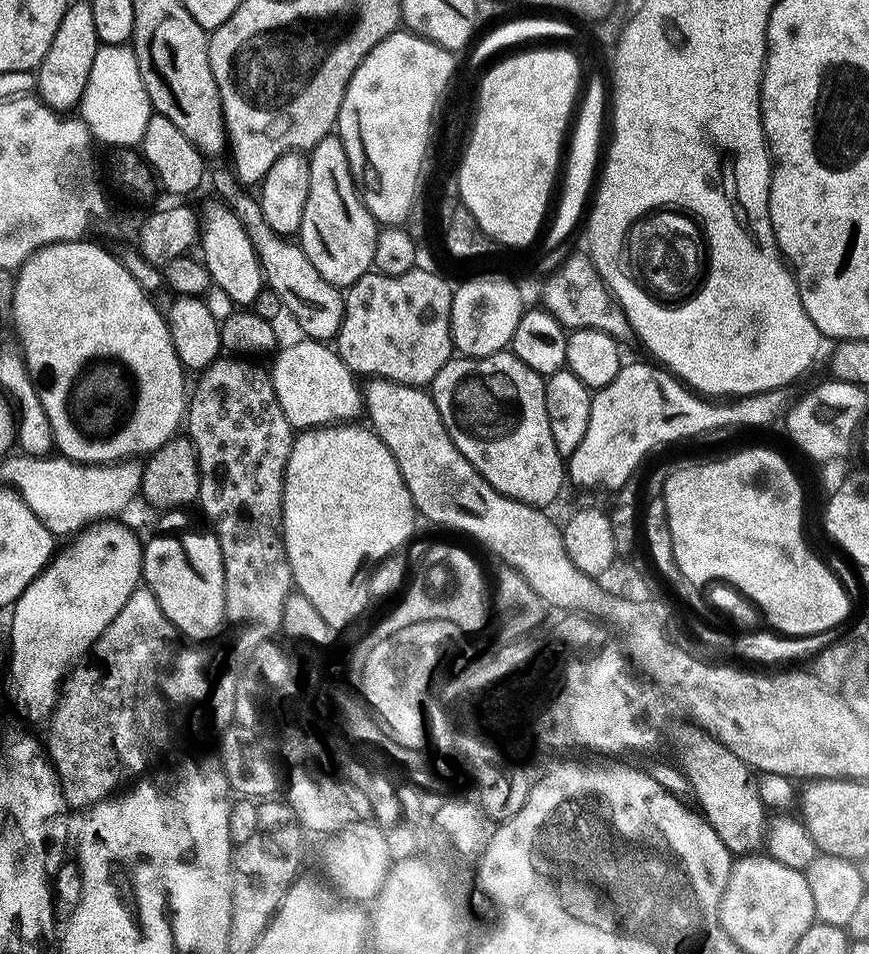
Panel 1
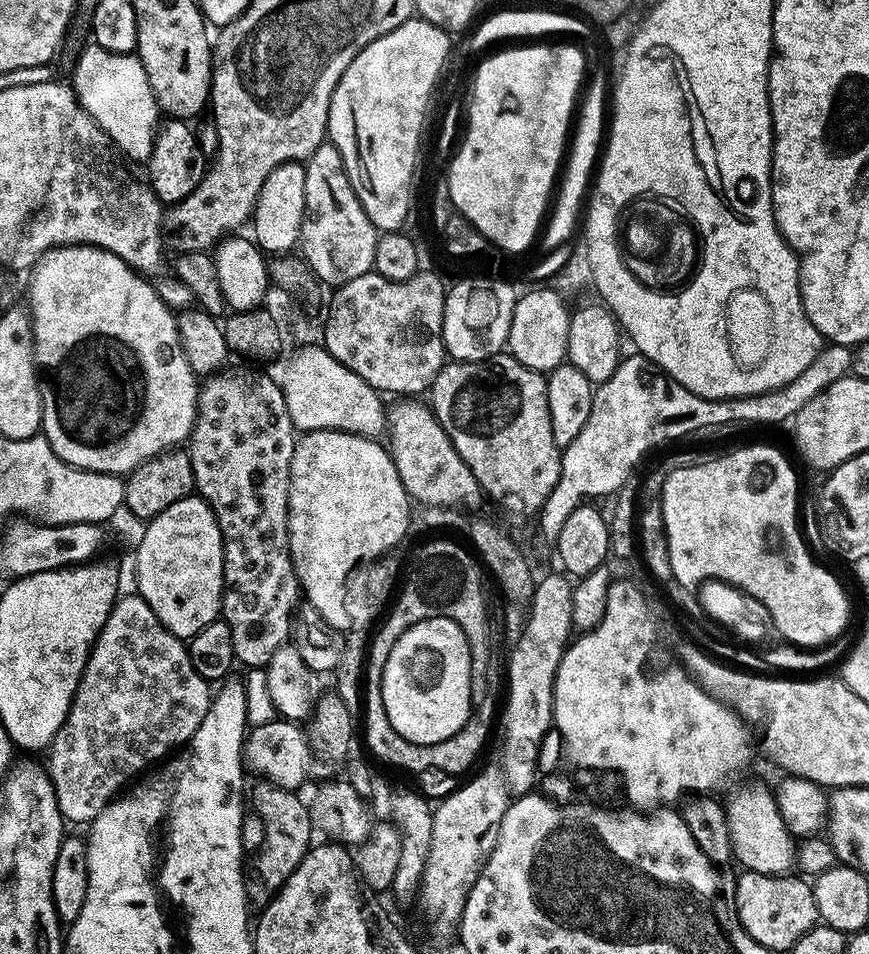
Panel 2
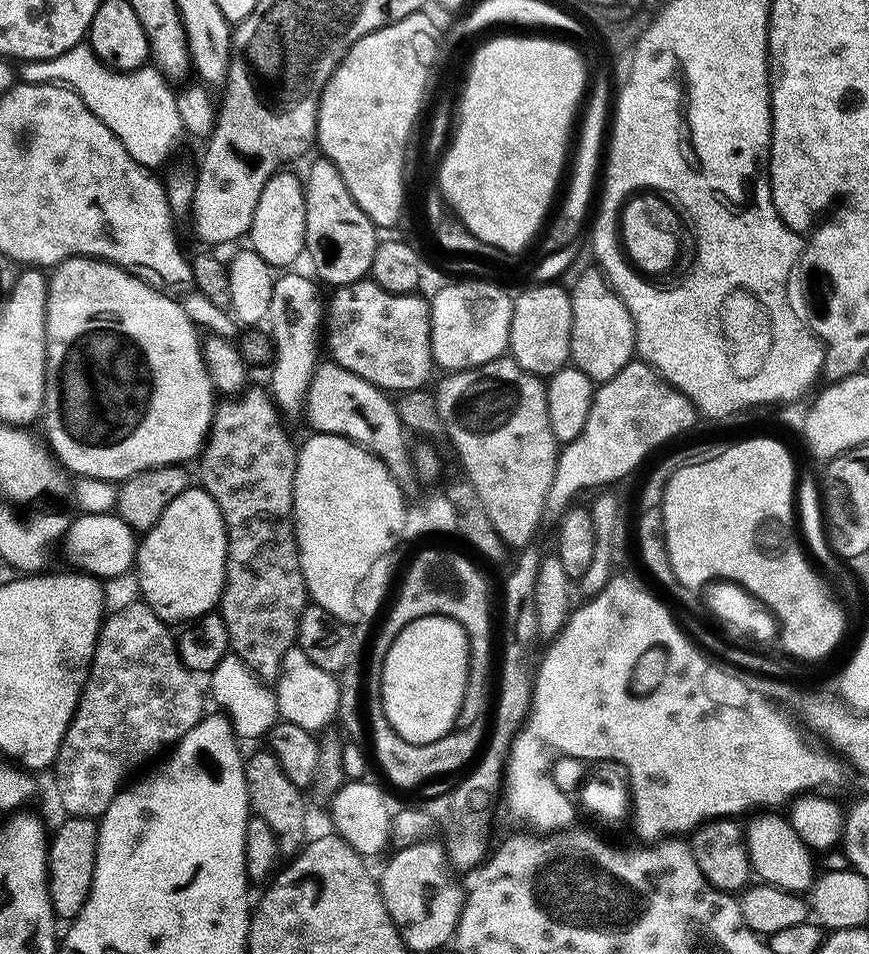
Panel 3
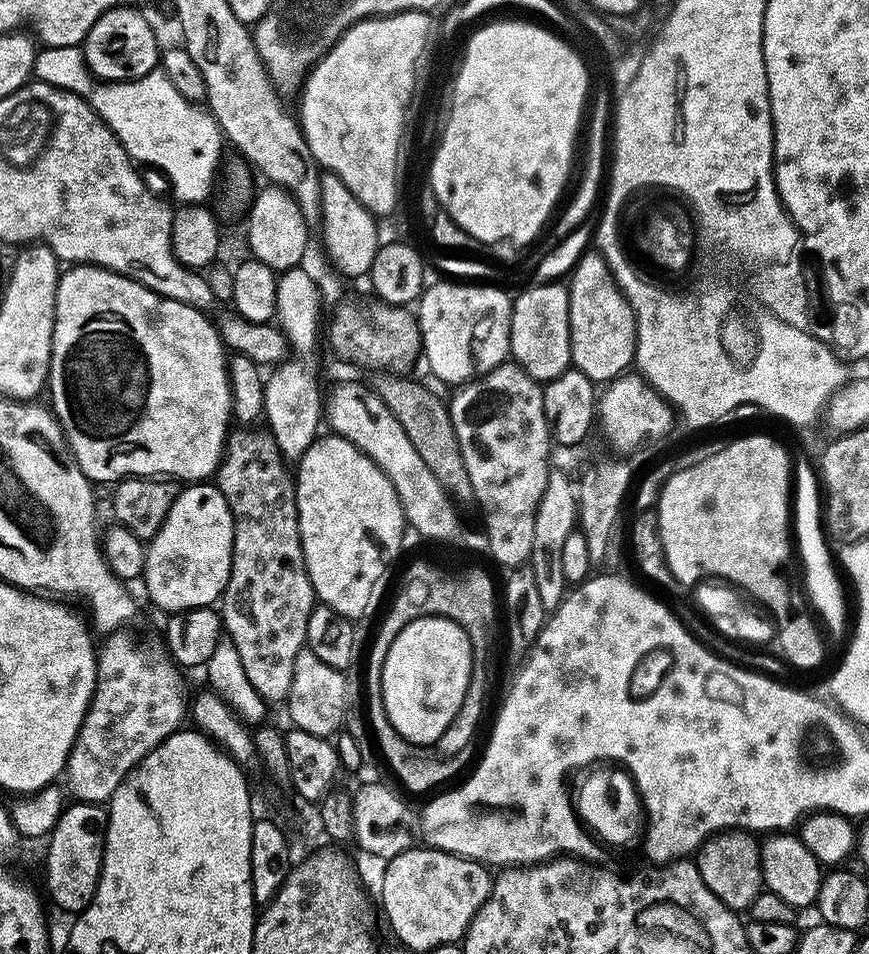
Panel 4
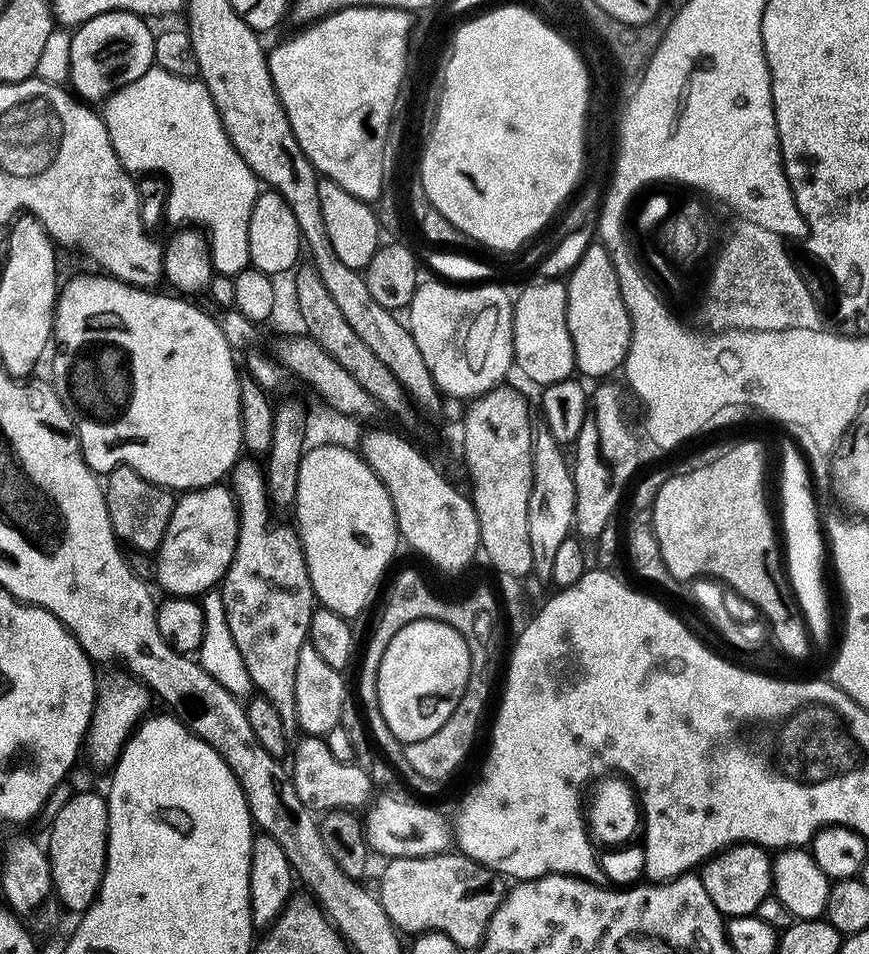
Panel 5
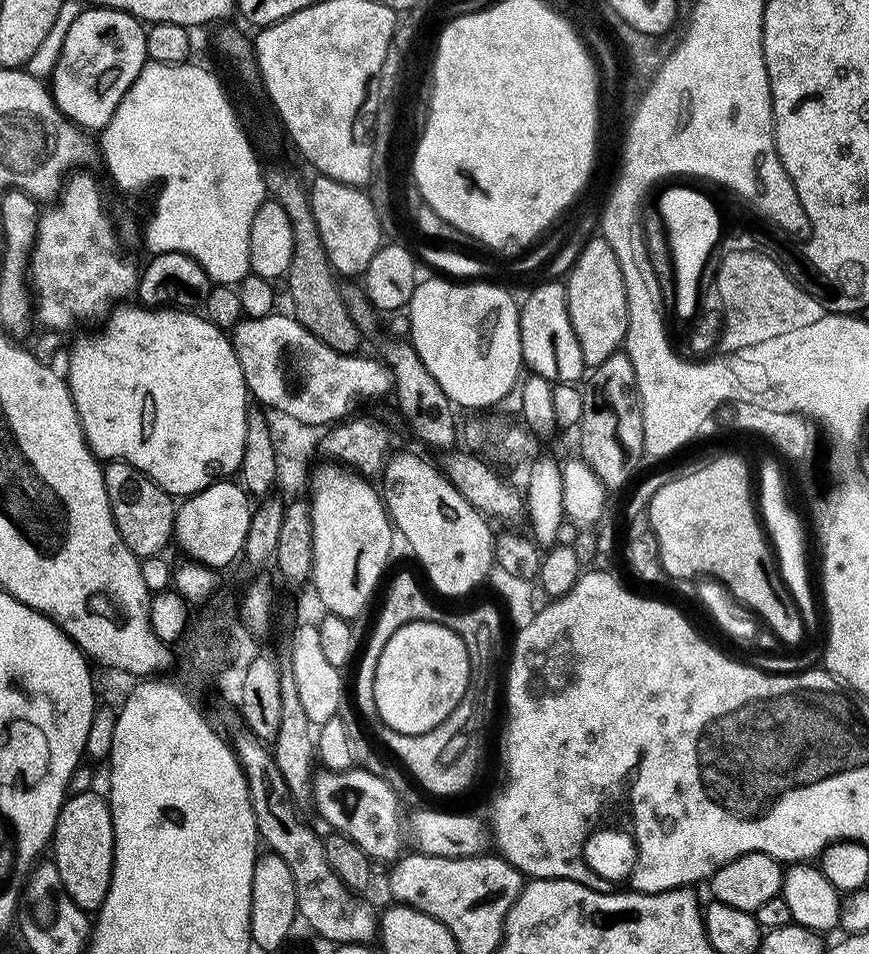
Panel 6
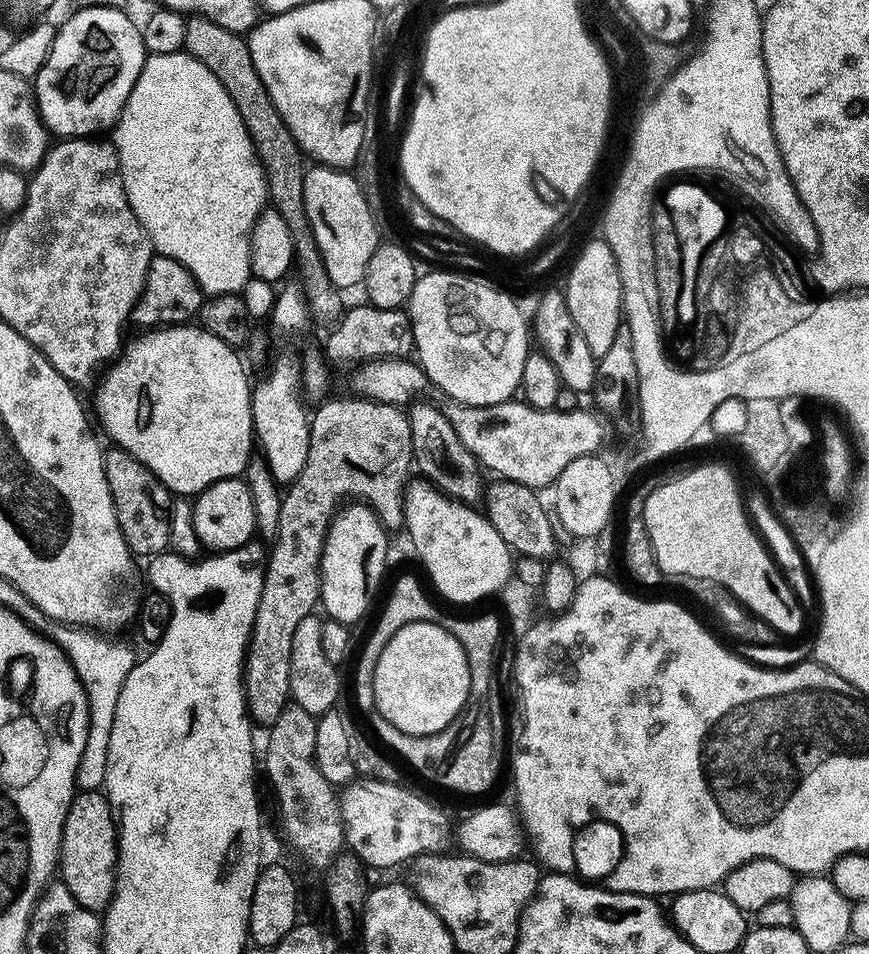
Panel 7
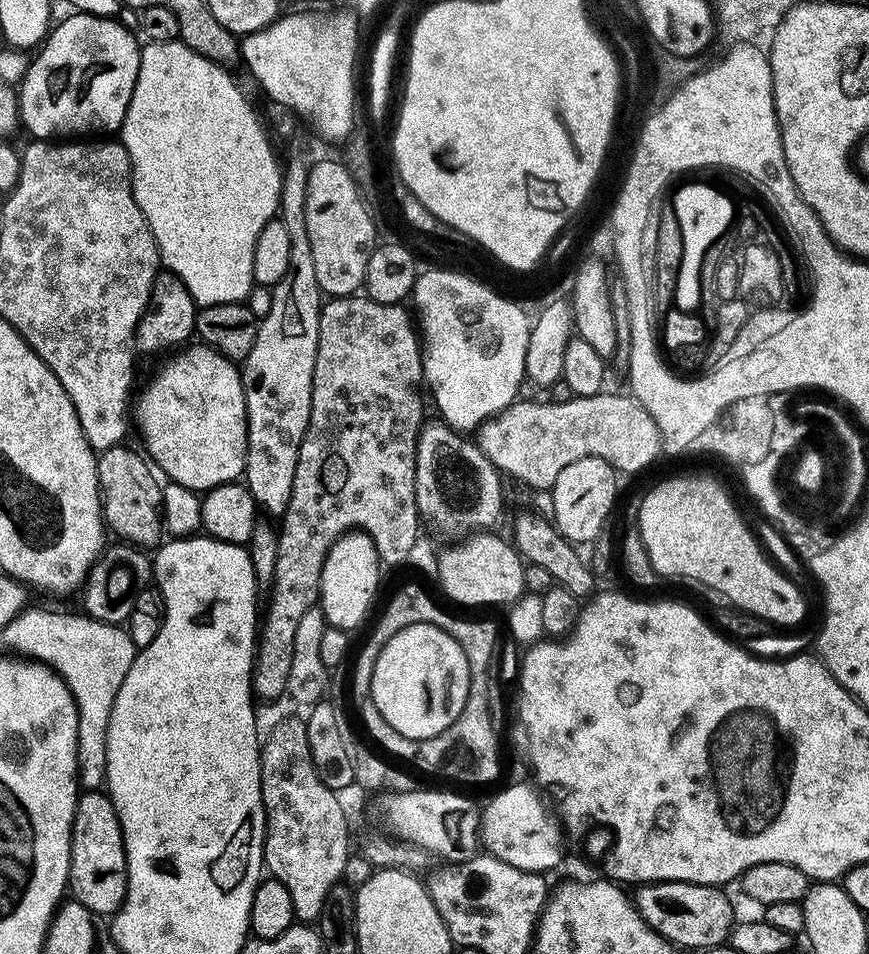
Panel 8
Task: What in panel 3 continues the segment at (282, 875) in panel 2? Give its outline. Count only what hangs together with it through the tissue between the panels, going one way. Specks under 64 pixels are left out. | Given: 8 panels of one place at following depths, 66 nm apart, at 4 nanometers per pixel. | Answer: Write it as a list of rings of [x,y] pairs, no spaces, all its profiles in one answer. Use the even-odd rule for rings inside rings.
[[[269,749],[258,751],[252,758],[250,756],[245,763],[245,772],[252,812],[262,820],[269,822],[279,840],[281,853],[288,858],[295,857],[308,840],[306,836],[309,805],[305,795],[301,789],[293,786],[276,753]]]

